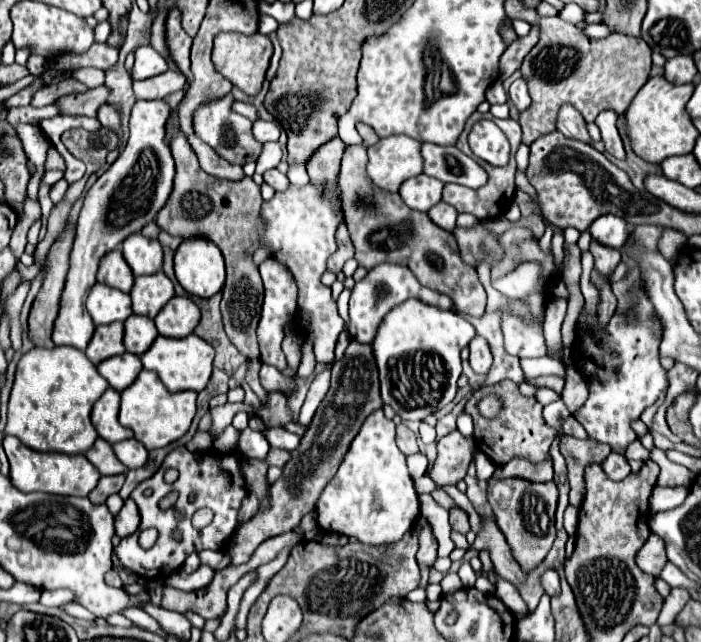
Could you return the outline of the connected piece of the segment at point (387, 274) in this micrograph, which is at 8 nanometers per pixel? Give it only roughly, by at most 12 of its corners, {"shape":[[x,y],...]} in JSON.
{"shape":[[380,264],[350,296],[350,336],[376,338],[408,298],[440,310],[452,300],[424,288],[410,268]]}

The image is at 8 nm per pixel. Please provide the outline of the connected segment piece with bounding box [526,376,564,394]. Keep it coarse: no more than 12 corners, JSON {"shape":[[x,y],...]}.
{"shape":[[560,376],[526,378],[532,386],[548,386],[560,394],[564,378]]}

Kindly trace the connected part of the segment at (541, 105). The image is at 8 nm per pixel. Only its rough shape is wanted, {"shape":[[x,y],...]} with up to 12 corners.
{"shape":[[540,20],[522,62],[532,104],[522,142],[556,130],[564,104],[586,122],[624,114],[646,84],[642,38],[588,38]]}

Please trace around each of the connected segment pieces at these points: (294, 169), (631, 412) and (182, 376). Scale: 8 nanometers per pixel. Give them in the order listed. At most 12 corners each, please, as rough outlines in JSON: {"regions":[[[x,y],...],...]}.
{"regions":[[[290,166],[288,178],[294,186],[310,182],[304,166]],[[594,258],[572,360],[590,396],[574,412],[624,454],[632,422],[668,390],[662,326],[638,282],[632,306],[598,324]],[[196,334],[162,338],[142,364],[170,392],[204,390],[214,348]]]}

